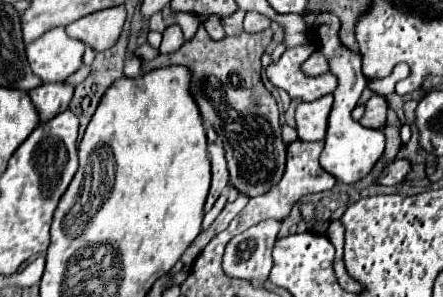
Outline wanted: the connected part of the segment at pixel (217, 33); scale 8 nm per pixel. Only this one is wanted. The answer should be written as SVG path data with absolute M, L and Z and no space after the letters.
M210 16L210 18L204 22L204 26L206 26L208 34L210 34L214 40L222 40L222 38L226 38L224 28L222 28L222 24L220 24L220 18L218 18L218 16Z

